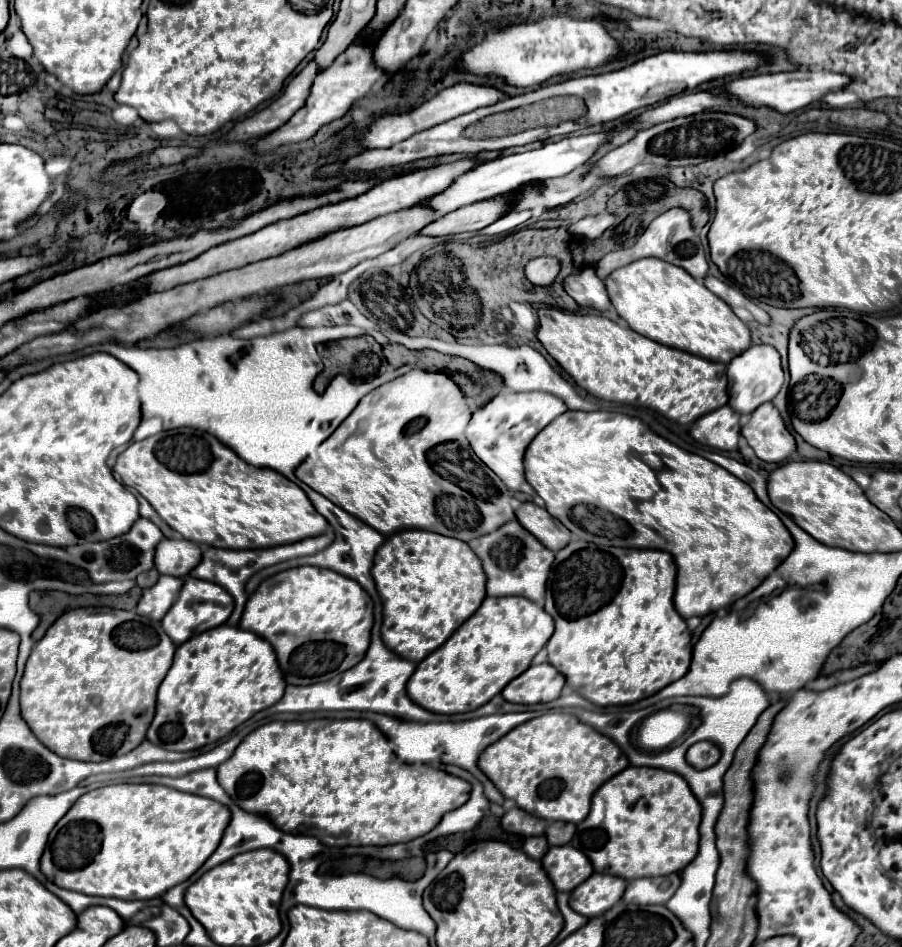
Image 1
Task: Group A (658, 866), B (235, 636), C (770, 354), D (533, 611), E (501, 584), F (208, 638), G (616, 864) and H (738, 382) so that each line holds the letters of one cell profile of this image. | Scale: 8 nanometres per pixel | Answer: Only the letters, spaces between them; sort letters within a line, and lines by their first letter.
A G
B F
C H
D
E

